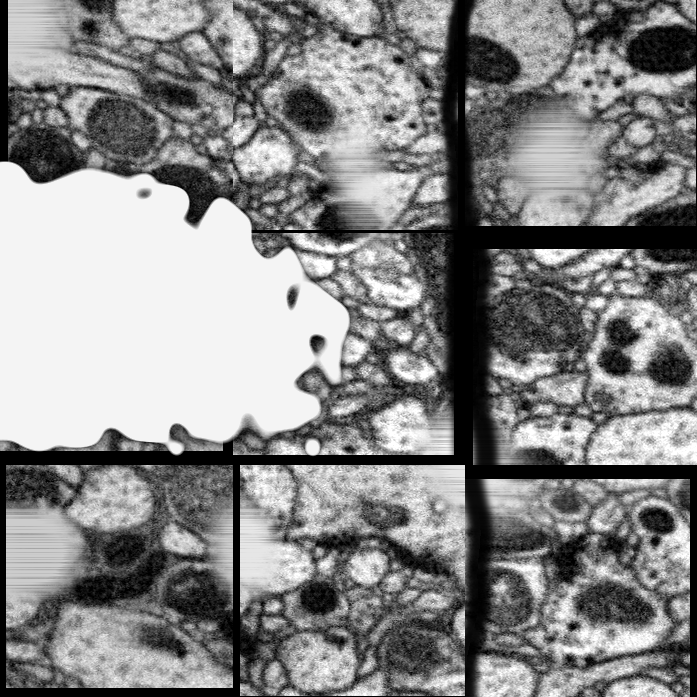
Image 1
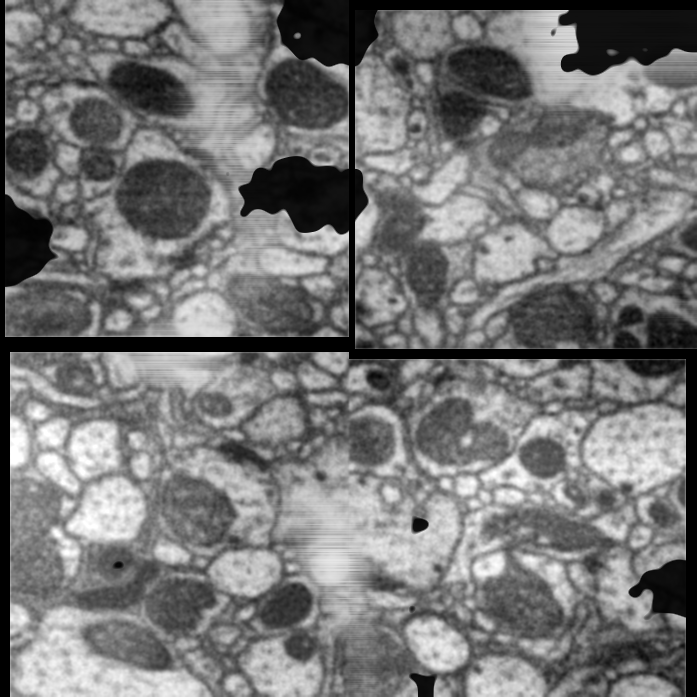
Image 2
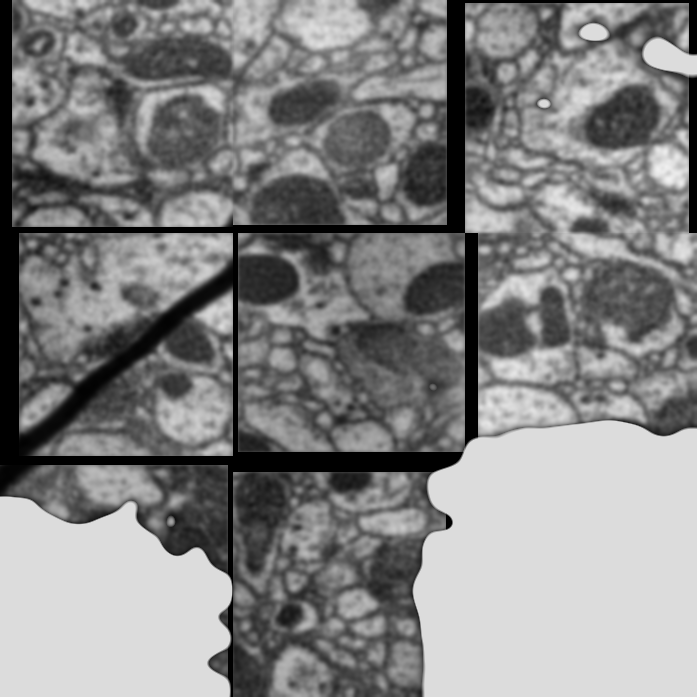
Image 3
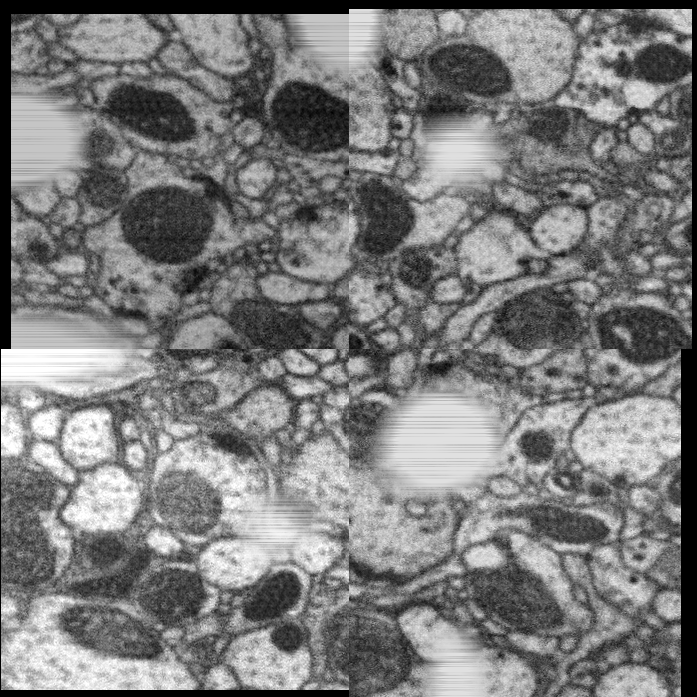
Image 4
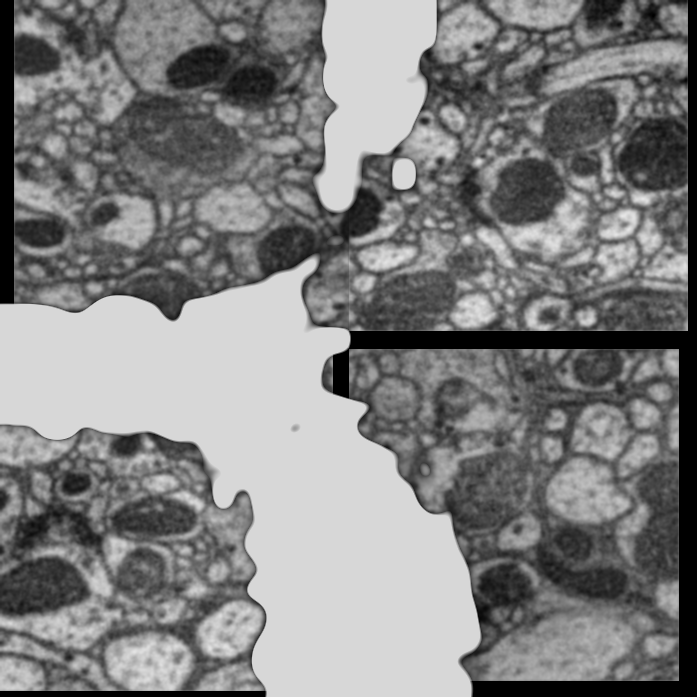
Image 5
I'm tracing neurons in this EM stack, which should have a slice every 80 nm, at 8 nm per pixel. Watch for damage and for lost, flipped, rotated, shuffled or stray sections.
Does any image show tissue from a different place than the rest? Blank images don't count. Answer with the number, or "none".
none

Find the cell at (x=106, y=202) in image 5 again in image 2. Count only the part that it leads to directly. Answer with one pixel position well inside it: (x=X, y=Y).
(x=574, y=230)

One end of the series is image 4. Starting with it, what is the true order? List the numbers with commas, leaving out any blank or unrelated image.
4, 2, 3, 1, 5

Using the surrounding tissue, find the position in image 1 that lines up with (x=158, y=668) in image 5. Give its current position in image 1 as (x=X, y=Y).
(x=484, y=688)

